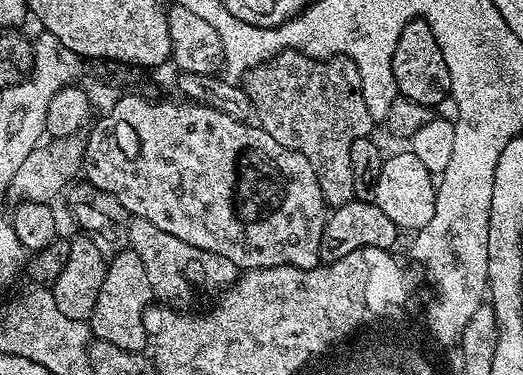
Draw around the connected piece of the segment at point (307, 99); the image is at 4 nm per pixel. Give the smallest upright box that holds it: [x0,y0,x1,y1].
[241,50,373,209]

